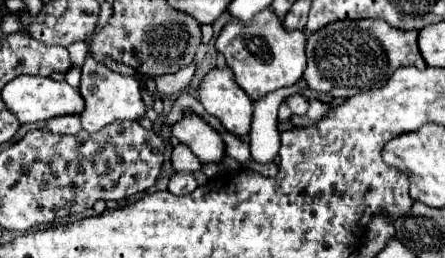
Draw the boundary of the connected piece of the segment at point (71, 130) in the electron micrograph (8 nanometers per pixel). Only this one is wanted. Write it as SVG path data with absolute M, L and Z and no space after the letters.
M62 115L58 119L48 119L46 121L48 131L58 133L58 135L76 135L80 127L80 115Z

